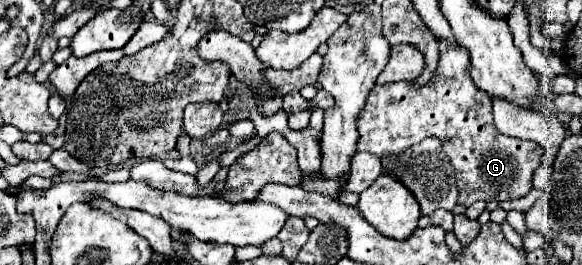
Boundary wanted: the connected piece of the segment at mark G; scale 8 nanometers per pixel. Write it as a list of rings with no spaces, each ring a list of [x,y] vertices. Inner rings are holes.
[[[440,40],[440,62],[432,78],[424,86],[416,86],[412,82],[390,82],[390,84],[376,84],[366,104],[358,116],[358,152],[368,152],[378,156],[400,156],[402,152],[410,150],[414,144],[422,142],[428,136],[436,136],[442,142],[442,148],[454,168],[456,186],[458,186],[458,204],[470,206],[476,200],[508,200],[526,196],[532,190],[532,174],[540,166],[540,158],[544,148],[538,142],[510,138],[496,130],[492,122],[492,100],[472,84],[472,76],[468,72],[470,56],[464,46],[450,44],[448,40]]]

